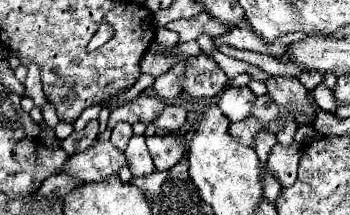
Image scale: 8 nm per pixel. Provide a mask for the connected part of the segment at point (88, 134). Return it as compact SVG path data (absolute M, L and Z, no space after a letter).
M90 121L82 131L74 131L66 141L62 141L62 147L68 155L76 155L92 147L96 143L96 137L98 137L98 121Z

